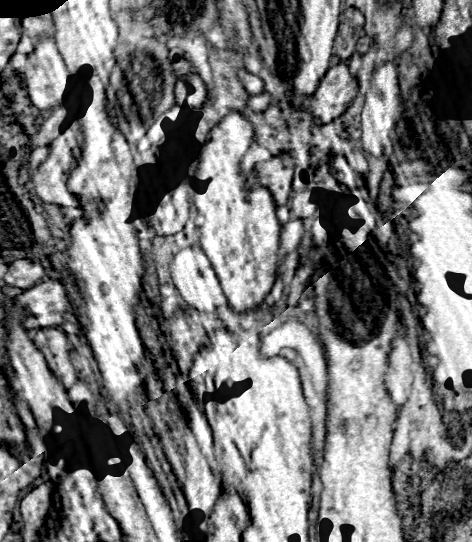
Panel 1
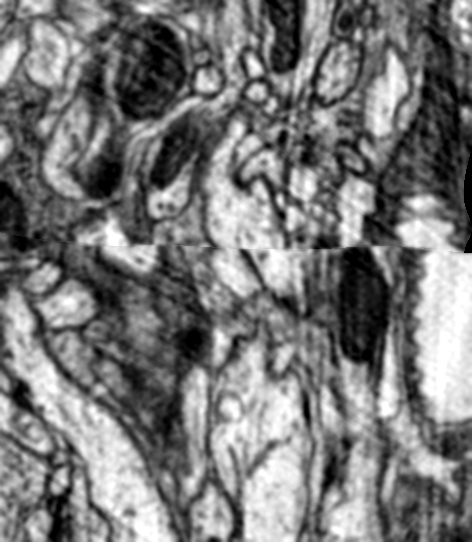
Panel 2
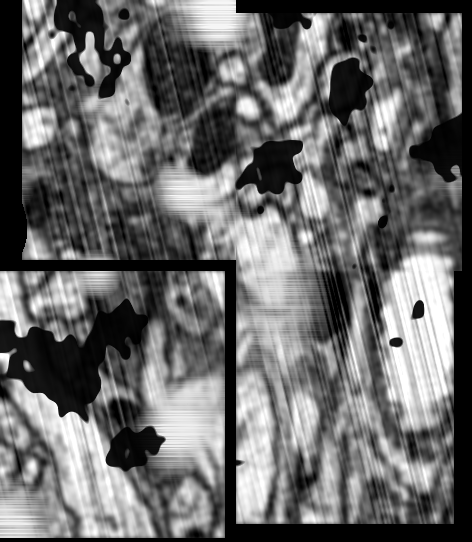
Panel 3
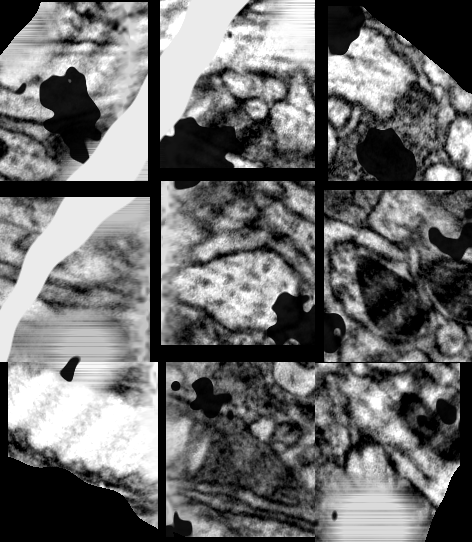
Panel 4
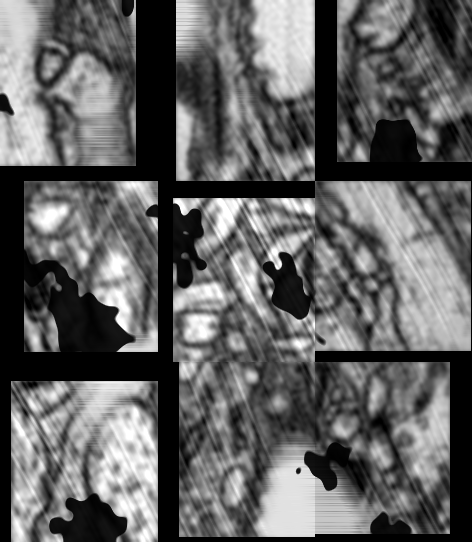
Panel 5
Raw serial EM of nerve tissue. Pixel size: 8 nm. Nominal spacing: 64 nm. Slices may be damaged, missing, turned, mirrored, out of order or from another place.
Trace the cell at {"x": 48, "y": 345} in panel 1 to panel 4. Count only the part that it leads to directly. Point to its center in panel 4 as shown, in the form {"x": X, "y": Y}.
{"x": 269, "y": 89}

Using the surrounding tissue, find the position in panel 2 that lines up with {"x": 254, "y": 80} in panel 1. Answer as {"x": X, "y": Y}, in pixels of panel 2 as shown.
{"x": 260, "y": 68}

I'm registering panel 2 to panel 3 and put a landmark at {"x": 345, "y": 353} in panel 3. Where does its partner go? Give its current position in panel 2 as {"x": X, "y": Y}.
{"x": 378, "y": 373}

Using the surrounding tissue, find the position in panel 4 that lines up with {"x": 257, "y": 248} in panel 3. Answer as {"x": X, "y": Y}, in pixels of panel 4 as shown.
{"x": 271, "y": 292}

